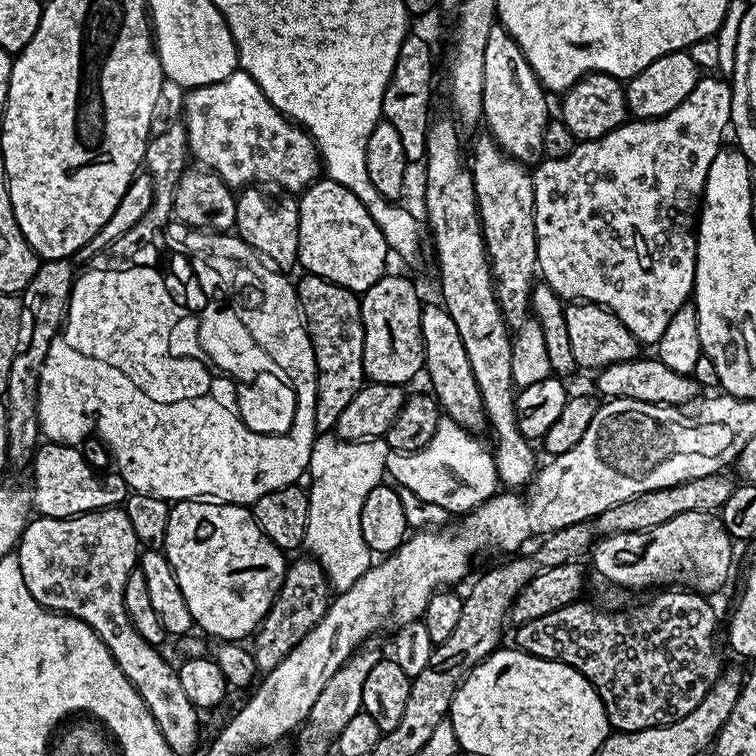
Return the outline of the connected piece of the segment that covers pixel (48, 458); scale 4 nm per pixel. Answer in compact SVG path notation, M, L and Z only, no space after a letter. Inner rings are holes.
M44 442L37 447L30 465L33 509L41 516L68 520L84 512L97 512L99 508L115 508L123 505L130 495L128 483L119 474L100 481L94 469L88 465L79 447L70 444Z

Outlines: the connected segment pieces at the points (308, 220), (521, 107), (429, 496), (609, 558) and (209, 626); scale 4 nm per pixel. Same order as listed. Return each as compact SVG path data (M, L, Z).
M317 179L299 193L298 264L307 275L326 278L351 292L362 294L386 274L390 249L366 206L346 186Z
M493 26L486 38L486 66L482 102L483 123L497 144L525 166L535 166L544 156L544 127L548 124L548 100L534 70L526 62L526 54L504 28Z
M441 418L434 438L417 452L391 451L386 459L387 479L393 485L406 487L418 494L423 501L442 506L450 514L467 514L490 497L497 495L498 477L496 458L479 444L473 433L466 431L458 422Z
M691 512L690 514L678 514L678 518L670 518L670 522L662 522L662 526L654 526L645 532L627 532L626 534L614 534L597 539L594 547L591 549L592 564L596 567L596 572L600 576L605 576L612 584L617 584L620 588L648 588L651 584L664 584L660 586L672 586L677 580L677 585L687 586L689 589L695 590L701 594L713 594L728 580L728 575L732 572L732 547L734 541L732 535L724 529L724 524L720 520L719 515L710 512Z
M210 500L175 501L168 509L166 542L162 551L174 570L174 578L178 578L178 590L182 590L182 598L186 598L186 606L190 606L193 625L197 629L201 628L201 630L199 629L201 633L209 632L210 635L217 636L215 639L220 642L240 642L245 639L243 636L251 637L256 629L260 627L260 623L266 618L266 614L270 610L270 606L284 581L285 553L281 552L278 546L274 546L274 542L270 542L270 538L266 538L266 534L260 529L258 522L252 516L251 507L243 504L217 504Z

